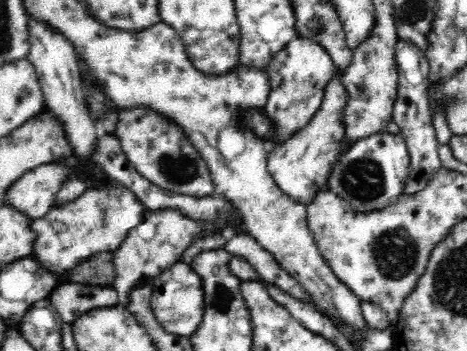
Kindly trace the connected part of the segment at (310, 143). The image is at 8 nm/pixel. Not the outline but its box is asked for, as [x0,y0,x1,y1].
[266,73,347,204]

